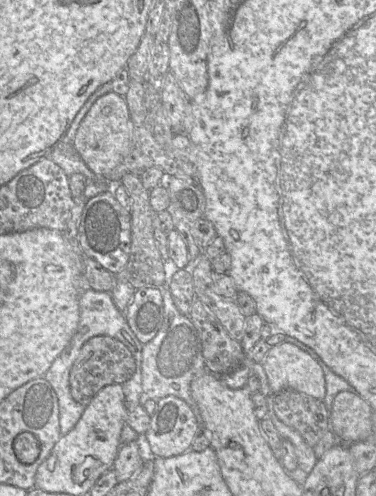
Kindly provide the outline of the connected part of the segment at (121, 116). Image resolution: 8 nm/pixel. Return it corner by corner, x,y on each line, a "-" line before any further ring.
110,92
91,106
75,134
73,146
94,174
106,175
127,156
132,144
133,125
125,98

